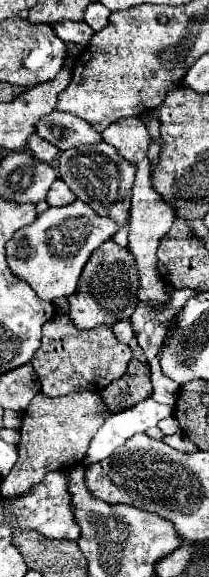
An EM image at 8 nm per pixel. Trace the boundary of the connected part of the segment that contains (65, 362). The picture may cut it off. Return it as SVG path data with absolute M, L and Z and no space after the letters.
M55 315L43 325L41 347L31 363L43 385L41 391L47 397L61 397L81 391L103 391L103 387L107 387L111 381L125 375L131 359L133 353L129 345L119 343L107 325L81 331L67 315Z

